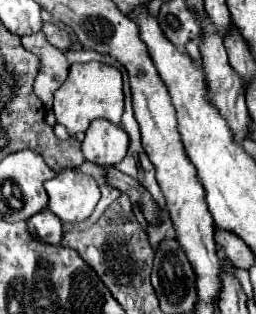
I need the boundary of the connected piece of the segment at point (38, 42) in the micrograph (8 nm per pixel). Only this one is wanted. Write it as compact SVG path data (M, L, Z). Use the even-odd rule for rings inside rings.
M41 33L23 37L21 43L23 43L23 47L27 51L31 51L31 53L35 53L35 55L39 55L43 59L43 67L39 68L33 90L39 95L39 99L43 101L45 109L51 109L53 93L67 79L69 63L65 59L65 53L55 49L51 43L47 43L47 39Z

